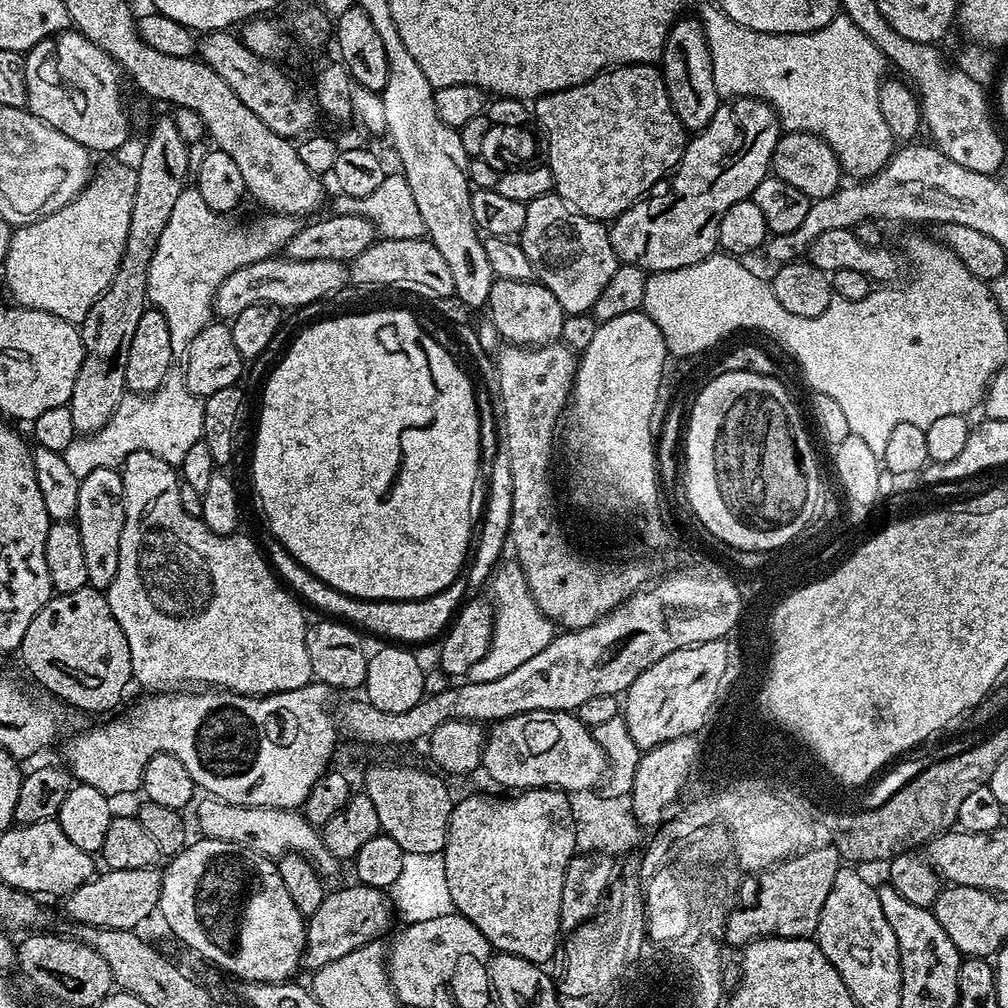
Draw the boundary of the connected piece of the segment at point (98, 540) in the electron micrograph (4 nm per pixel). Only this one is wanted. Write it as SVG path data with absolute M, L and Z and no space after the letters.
M115 468L96 469L80 478L78 510L74 523L82 534L82 550L86 557L86 578L89 588L106 590L118 574L118 542L122 542L122 526L126 518L124 487Z

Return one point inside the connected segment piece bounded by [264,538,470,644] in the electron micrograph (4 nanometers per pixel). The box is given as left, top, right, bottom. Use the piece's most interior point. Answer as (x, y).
(404, 621)

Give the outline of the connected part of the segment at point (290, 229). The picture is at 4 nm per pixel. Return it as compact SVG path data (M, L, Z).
M186 186L178 194L147 274L148 300L167 318L173 357L187 355L195 335L211 323L218 286L242 266L281 253L306 223L301 216L273 213L265 217L248 226L232 226L223 215L210 210L196 187Z

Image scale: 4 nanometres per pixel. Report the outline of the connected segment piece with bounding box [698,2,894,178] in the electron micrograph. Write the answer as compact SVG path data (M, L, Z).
M708 2L700 8L699 19L704 26L704 36L710 46L714 66L714 82L722 98L752 96L764 100L780 117L784 132L809 132L822 138L834 150L841 169L852 178L876 175L890 159L894 141L882 109L878 106L878 90L884 71L890 63L878 47L846 15L837 14L824 28L802 34L766 34L738 26L715 3Z

